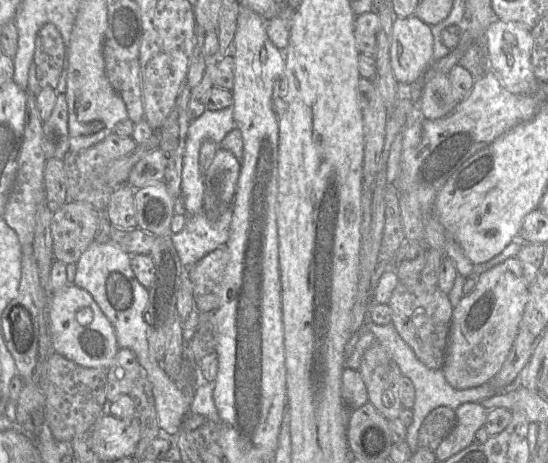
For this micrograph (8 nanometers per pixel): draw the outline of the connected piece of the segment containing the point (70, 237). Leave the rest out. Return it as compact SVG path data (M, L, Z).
M66 201L52 214L50 229L55 260L77 263L94 241L100 213L89 203Z

